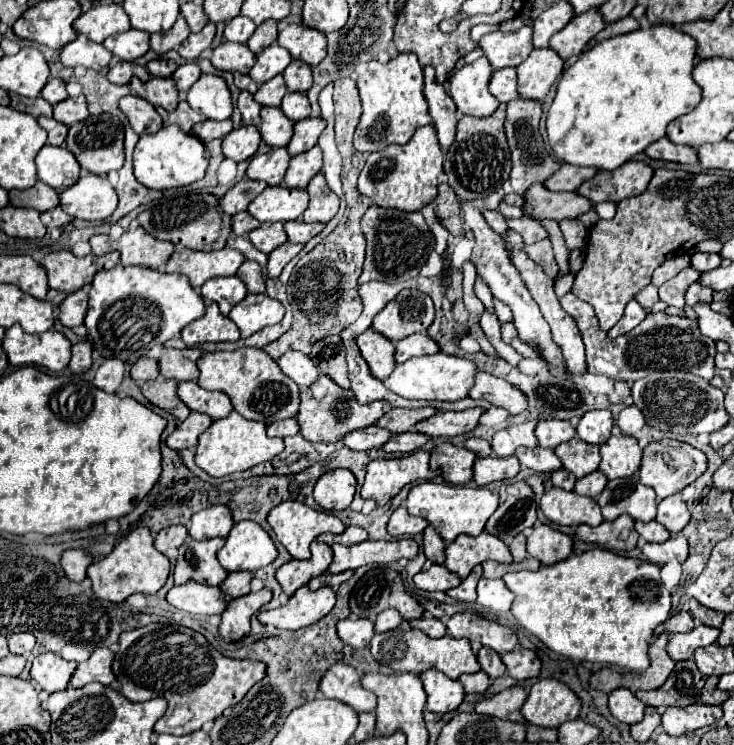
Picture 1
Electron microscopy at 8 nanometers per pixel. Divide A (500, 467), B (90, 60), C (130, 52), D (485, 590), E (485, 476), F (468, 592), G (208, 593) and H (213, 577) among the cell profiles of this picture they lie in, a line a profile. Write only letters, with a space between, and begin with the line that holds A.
A E
B
C
D
F
G
H

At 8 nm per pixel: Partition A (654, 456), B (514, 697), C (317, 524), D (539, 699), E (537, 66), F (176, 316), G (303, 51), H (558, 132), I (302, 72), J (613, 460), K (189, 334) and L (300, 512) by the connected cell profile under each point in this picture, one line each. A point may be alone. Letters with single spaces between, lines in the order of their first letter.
A
B
C L
D
E
F
G
H
I
J
K

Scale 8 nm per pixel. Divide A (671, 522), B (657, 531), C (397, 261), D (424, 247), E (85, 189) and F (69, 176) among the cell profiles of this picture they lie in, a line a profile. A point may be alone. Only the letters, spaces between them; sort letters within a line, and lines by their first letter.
A
B
C D
E
F

